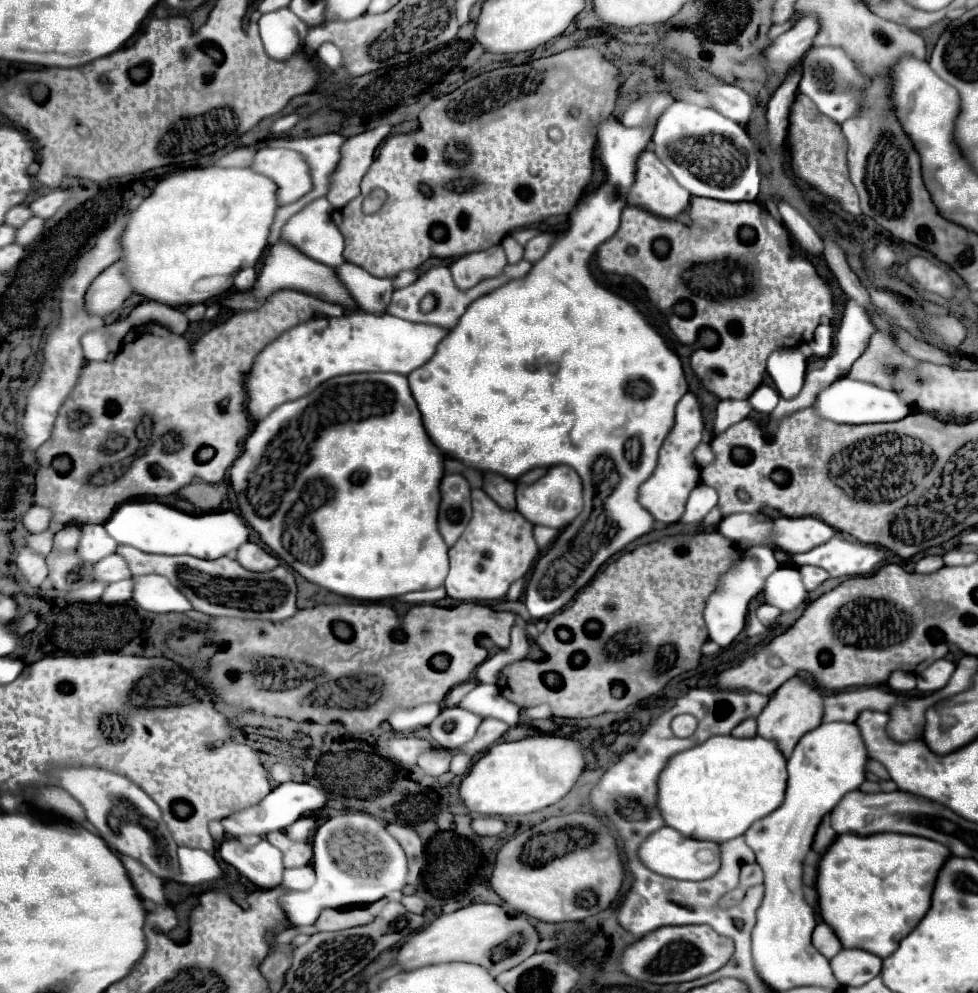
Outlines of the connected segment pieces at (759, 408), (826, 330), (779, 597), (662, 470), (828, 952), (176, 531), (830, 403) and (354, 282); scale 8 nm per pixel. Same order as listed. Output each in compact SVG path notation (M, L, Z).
M762 384L762 386L758 386L758 390L756 390L748 400L750 400L750 404L752 404L752 408L754 408L756 412L760 412L760 414L770 414L770 412L774 410L774 406L776 406L776 392L770 390L770 400L768 400L766 386Z
M820 324L816 328L816 334L814 334L812 342L810 342L810 348L814 350L814 356L816 354L822 354L818 358L830 356L830 352L832 352L832 332L834 332L834 328L830 324Z
M786 566L778 568L768 580L764 588L764 598L768 604L780 608L782 612L798 608L806 600L808 592L802 584L802 576L798 568Z
M686 392L676 406L676 424L660 448L658 466L656 466L654 474L638 490L640 506L644 510L648 510L656 522L662 522L662 524L678 522L684 514L690 492L700 484L700 468L694 462L692 452L696 450L696 446L702 440L702 430L704 430L704 420L702 420L700 402L696 398L696 394Z
M820 922L814 930L814 936L812 936L812 944L814 948L818 948L818 952L822 952L826 958L834 958L840 950L842 950L842 944L836 936L836 932L826 924L826 922Z
M124 502L114 510L104 528L116 542L130 544L142 552L190 554L204 560L232 554L232 550L238 550L244 542L248 542L250 536L248 522L236 512L210 512L190 516L160 502Z
M840 378L826 390L822 390L814 402L816 412L822 418L842 422L842 424L870 424L870 422L896 422L912 412L912 406L904 402L894 390L880 388L876 384L858 382L850 378Z
M344 262L338 268L338 276L346 282L346 288L354 296L354 300L370 314L386 314L386 308L392 298L392 280L390 278L376 278L362 270L356 264Z

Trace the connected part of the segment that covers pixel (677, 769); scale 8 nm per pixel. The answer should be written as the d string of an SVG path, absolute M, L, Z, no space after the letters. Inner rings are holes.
M712 736L670 760L658 782L658 808L666 824L684 836L722 844L780 808L786 780L786 758L776 740Z

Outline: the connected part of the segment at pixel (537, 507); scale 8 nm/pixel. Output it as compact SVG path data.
M552 466L538 482L530 486L518 484L516 502L516 510L532 524L540 522L542 526L564 530L582 512L582 480L570 466Z

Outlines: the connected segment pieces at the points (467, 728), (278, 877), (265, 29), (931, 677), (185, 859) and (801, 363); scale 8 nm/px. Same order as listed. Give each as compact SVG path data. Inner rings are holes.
M442 708L438 718L428 726L430 738L436 746L454 750L470 742L480 726L482 718L464 708Z
M228 838L220 844L218 852L224 862L232 864L258 888L274 888L282 882L282 852L268 840L262 840L252 848L244 848L238 840Z
M286 8L262 14L258 24L264 48L274 60L290 58L298 50L298 46L304 44L302 36L306 36L308 32L306 24L302 24L302 20L298 18L290 18Z
M936 660L924 672L918 674L916 688L920 692L936 692L936 690L942 690L948 684L948 680L950 680L952 670L954 670L954 664L952 662L948 662L948 660Z
M180 848L180 872L174 876L180 884L208 884L222 876L216 858L210 858L204 850Z
M782 348L770 354L768 358L768 374L774 380L778 394L786 400L798 396L804 384L806 358L798 348Z

